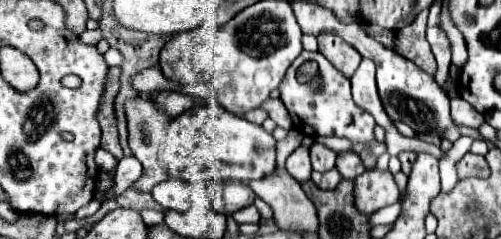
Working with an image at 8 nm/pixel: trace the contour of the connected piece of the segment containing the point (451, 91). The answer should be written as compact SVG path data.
M428 27L426 30L426 38L431 46L436 62L438 62L438 70L436 70L436 82L442 86L442 90L450 96L456 98L456 86L450 84L448 78L448 68L450 68L450 42L446 38L446 34L439 27Z

